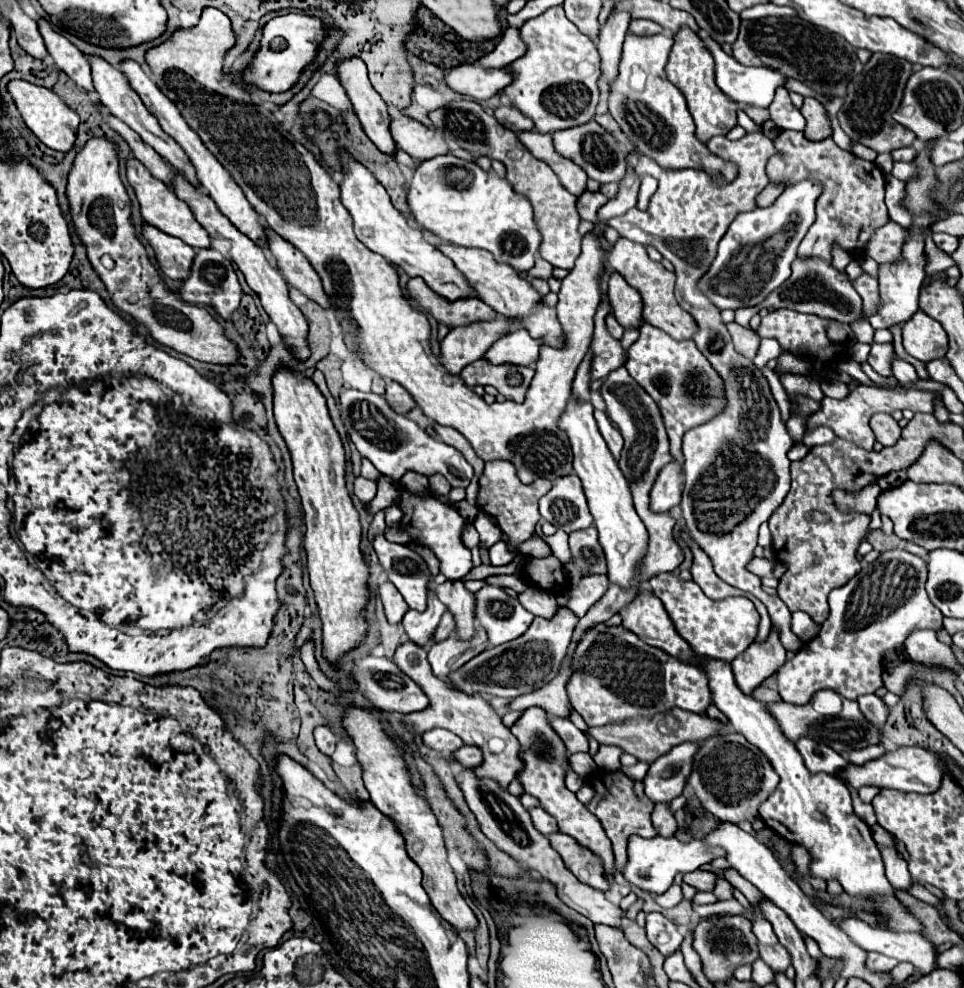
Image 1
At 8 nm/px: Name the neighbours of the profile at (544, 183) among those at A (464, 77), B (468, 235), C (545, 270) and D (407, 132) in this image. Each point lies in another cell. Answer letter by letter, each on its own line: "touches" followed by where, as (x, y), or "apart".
A: touches (469, 98)
B: touches (532, 211)
C: touches (546, 260)
D: touches (441, 133)

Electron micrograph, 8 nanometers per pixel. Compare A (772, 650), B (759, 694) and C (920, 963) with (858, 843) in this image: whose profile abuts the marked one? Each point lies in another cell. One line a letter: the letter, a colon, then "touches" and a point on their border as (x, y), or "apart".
A: touches (737, 683)
B: touches (758, 700)
C: touches (902, 931)

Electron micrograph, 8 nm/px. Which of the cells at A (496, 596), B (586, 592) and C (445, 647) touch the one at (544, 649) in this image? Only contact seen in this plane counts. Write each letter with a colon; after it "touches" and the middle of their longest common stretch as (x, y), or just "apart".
A: touches (515, 638)
B: touches (572, 612)
C: touches (467, 661)

